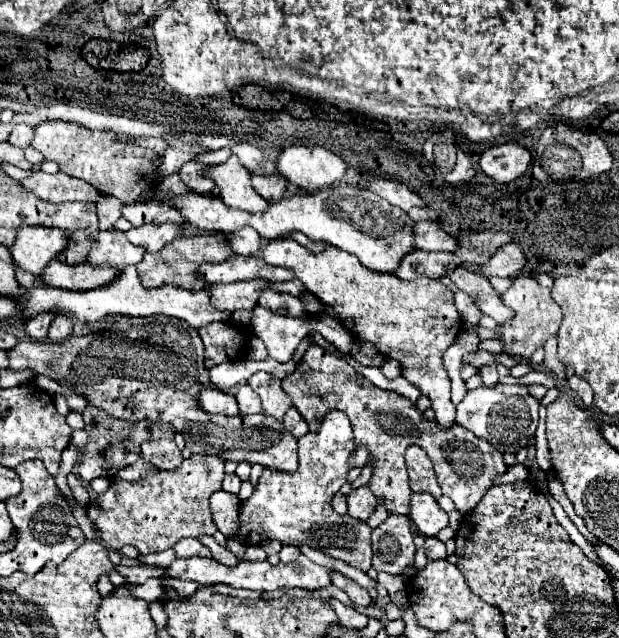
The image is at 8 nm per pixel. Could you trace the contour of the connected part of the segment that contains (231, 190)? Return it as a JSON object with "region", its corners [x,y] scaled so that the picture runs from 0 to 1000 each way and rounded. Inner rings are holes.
{"region":[[[375,243],[365,257],[342,260],[336,276],[355,295],[355,310],[365,323],[397,332],[430,332],[436,317],[426,313],[404,285],[404,270],[391,260],[383,245]]]}

